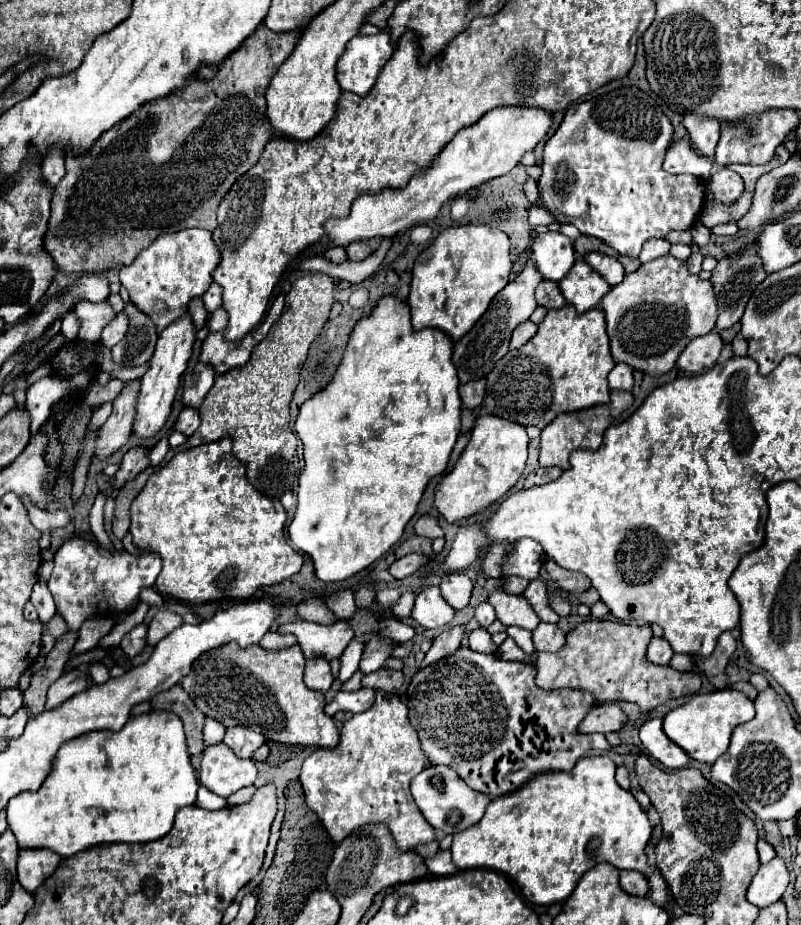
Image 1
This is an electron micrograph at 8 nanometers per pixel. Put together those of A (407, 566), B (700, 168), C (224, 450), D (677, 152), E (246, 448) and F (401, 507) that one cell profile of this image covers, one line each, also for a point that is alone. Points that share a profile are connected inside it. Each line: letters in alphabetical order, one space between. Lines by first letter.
A
B D
C
E
F

